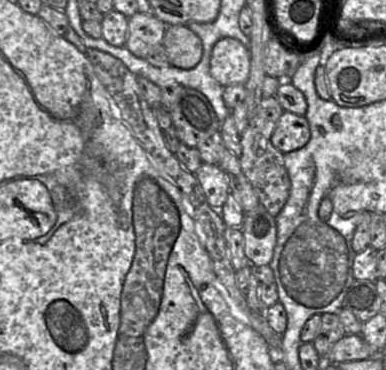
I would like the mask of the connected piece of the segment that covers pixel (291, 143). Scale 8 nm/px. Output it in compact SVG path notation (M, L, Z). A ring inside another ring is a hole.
M284 111L271 136L271 143L286 154L303 148L310 137L311 131L306 117Z

